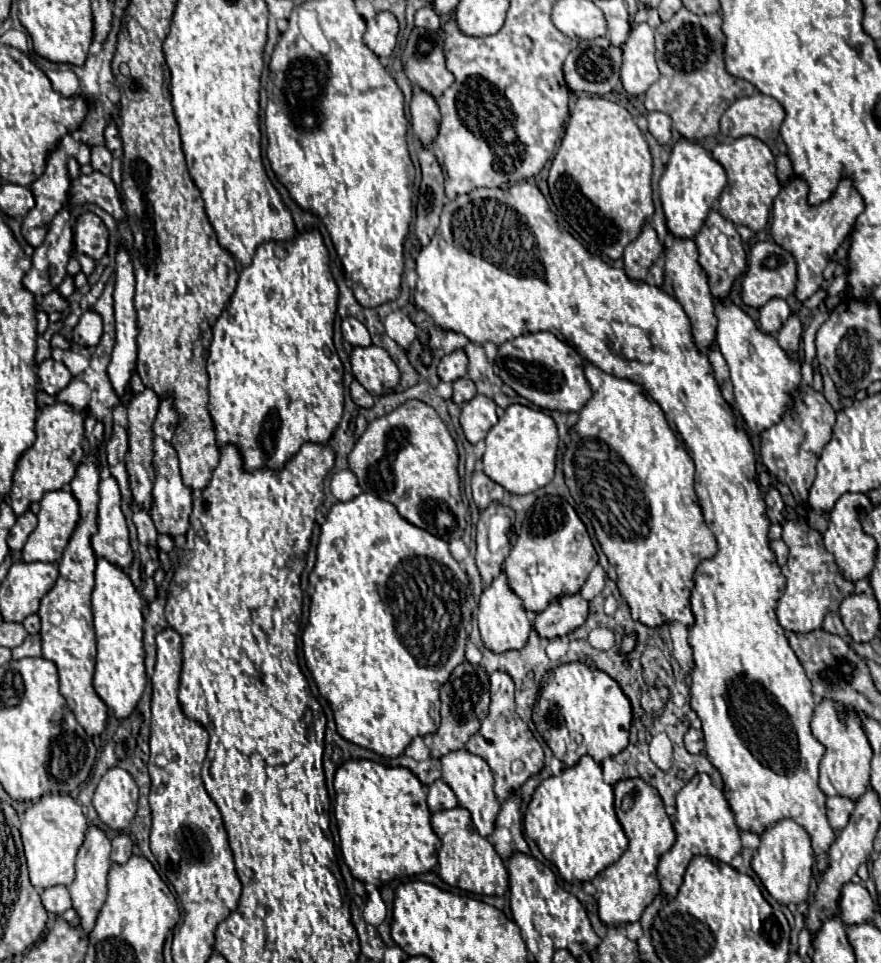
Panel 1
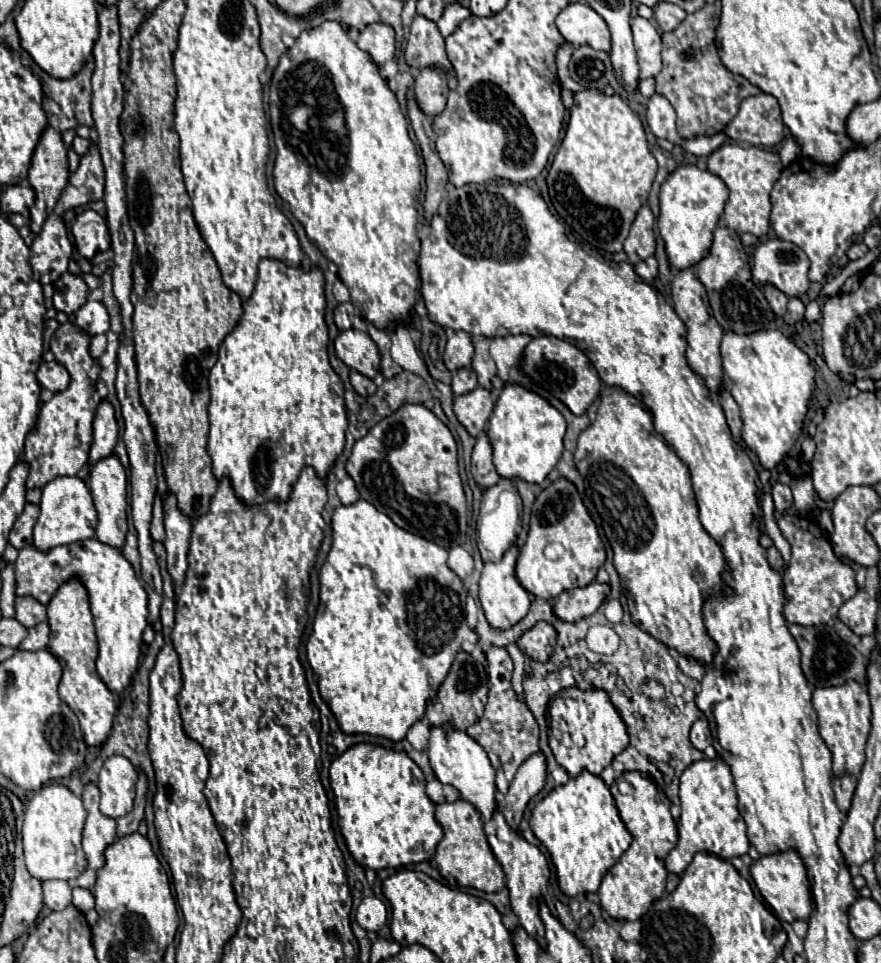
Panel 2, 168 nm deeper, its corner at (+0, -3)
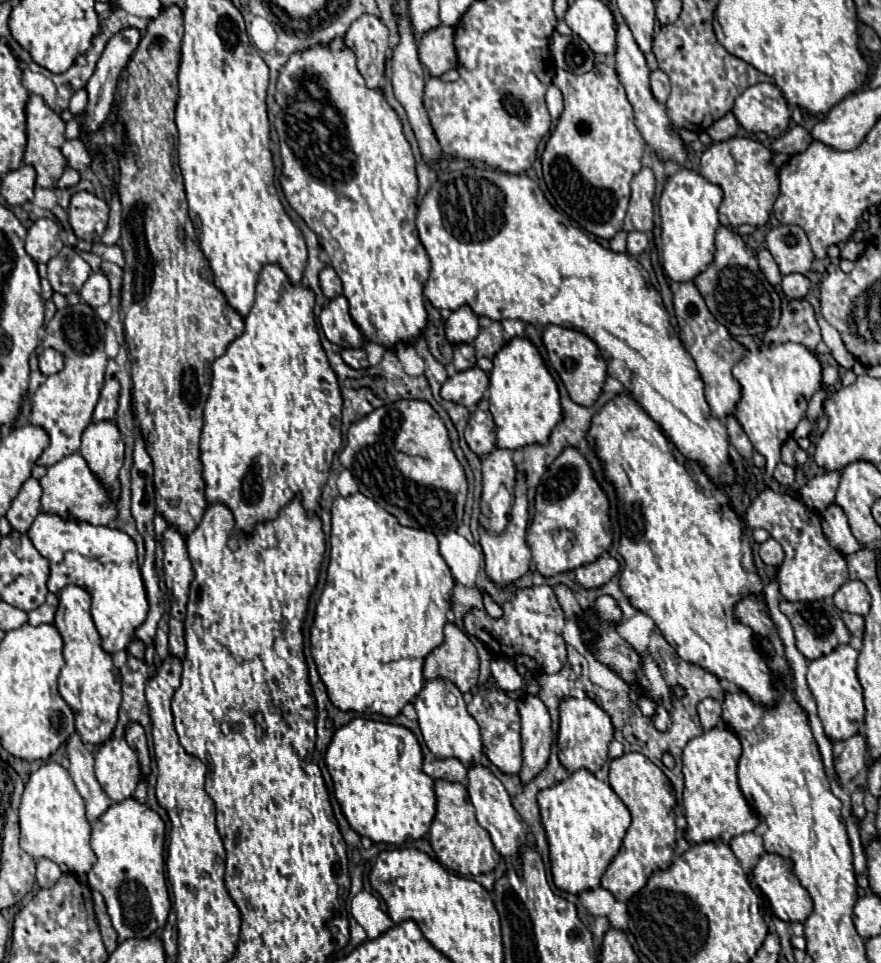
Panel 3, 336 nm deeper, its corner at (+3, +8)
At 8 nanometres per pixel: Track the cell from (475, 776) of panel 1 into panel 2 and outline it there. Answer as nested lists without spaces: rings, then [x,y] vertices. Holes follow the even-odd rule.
[[[450,724],[442,728],[432,728],[430,730],[430,746],[428,746],[428,756],[430,756],[430,766],[436,774],[436,778],[442,784],[454,786],[462,800],[470,802],[484,820],[490,820],[490,812],[496,808],[496,784],[494,784],[494,768],[480,744],[476,744],[466,732],[454,730]]]

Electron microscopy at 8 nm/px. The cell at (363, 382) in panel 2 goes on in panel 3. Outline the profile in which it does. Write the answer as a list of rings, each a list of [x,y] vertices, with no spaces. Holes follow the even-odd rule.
[[[365,347],[363,349],[343,349],[341,357],[347,365],[351,365],[353,369],[367,369],[369,361],[367,361],[367,353]]]

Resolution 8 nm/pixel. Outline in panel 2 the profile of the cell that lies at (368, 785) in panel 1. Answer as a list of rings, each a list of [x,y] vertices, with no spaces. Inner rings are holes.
[[[356,744],[332,762],[330,784],[336,794],[340,832],[362,868],[402,868],[432,858],[442,828],[434,818],[436,804],[426,796],[424,774],[406,752]]]

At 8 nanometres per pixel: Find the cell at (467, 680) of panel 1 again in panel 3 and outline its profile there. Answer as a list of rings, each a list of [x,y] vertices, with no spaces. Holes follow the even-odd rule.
[[[447,623],[443,633],[443,643],[425,657],[423,677],[445,677],[453,681],[463,693],[469,693],[471,687],[477,685],[479,677],[477,649],[455,623]]]

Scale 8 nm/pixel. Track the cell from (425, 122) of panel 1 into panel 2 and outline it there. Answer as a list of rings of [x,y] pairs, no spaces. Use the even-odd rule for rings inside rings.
[[[436,68],[420,70],[416,84],[414,84],[414,98],[418,102],[418,108],[434,120],[442,108],[446,108],[446,94],[450,88],[446,86],[446,76],[438,72]]]

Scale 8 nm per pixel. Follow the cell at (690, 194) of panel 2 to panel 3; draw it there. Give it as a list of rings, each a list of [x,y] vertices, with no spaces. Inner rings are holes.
[[[679,169],[665,183],[665,189],[659,199],[659,215],[661,215],[661,255],[663,269],[671,283],[693,281],[707,265],[713,261],[715,253],[715,231],[719,227],[717,209],[721,205],[723,191],[719,185],[709,183],[705,177]]]

